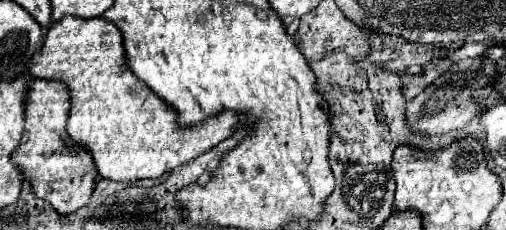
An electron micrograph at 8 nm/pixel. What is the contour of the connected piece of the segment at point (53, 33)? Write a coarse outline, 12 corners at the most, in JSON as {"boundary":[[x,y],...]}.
{"boundary":[[104,18],[52,22],[34,78],[64,82],[68,134],[102,178],[160,178],[240,114],[180,126]]}

